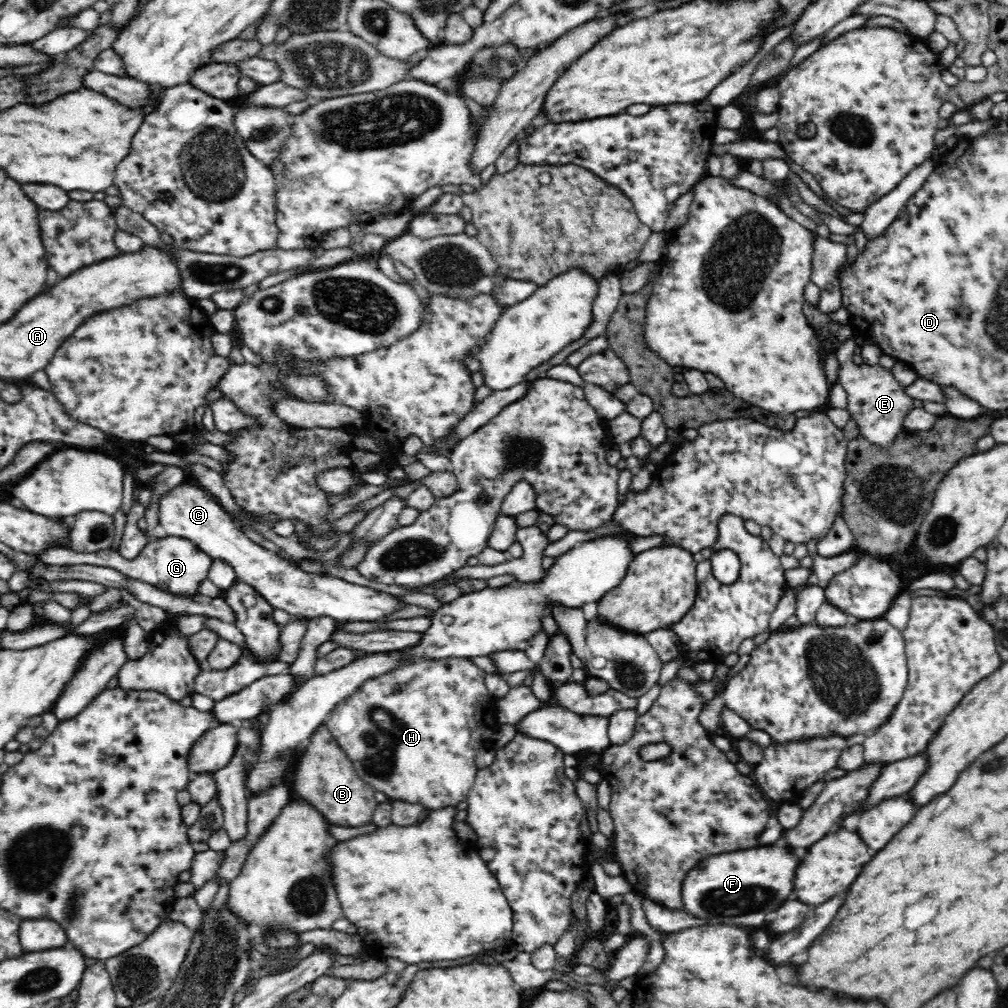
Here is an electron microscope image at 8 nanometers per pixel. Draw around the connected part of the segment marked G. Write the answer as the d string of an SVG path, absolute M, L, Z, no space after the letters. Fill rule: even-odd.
M175 536L158 538L149 542L134 560L122 558L120 553L110 549L110 547L98 552L76 553L64 546L44 551L38 560L44 564L92 564L114 568L130 578L138 579L164 592L182 597L200 595L200 585L209 578L209 570L213 563L210 556L203 553L192 541Z

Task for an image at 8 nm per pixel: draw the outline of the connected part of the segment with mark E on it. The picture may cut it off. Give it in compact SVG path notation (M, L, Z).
M852 334L837 347L839 362L839 375L837 380L845 388L847 393L847 408L850 420L853 420L858 429L858 436L870 441L876 447L891 447L895 443L895 438L904 430L907 414L914 408L914 398L906 394L903 384L900 384L890 369L886 369L879 364L870 366L868 364L856 364L852 360L853 354L859 349L857 347L857 335Z

